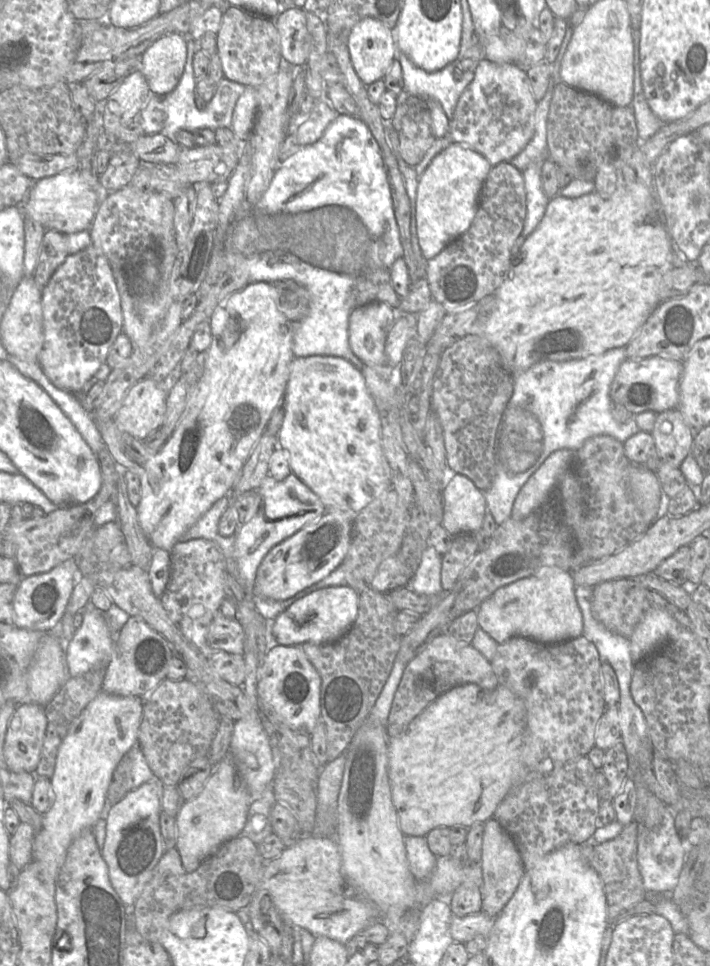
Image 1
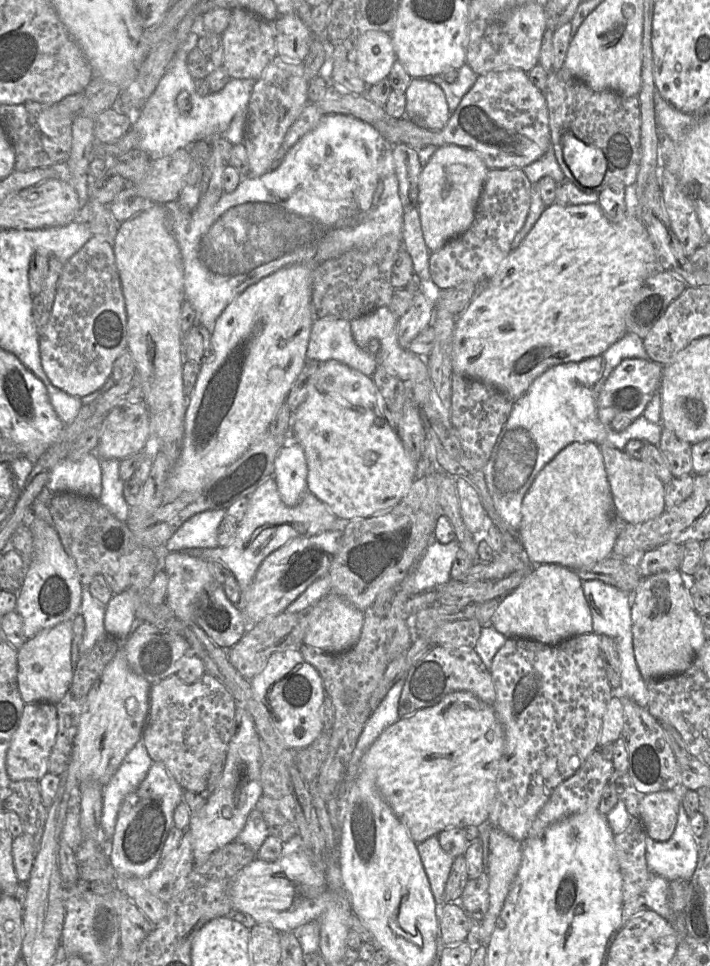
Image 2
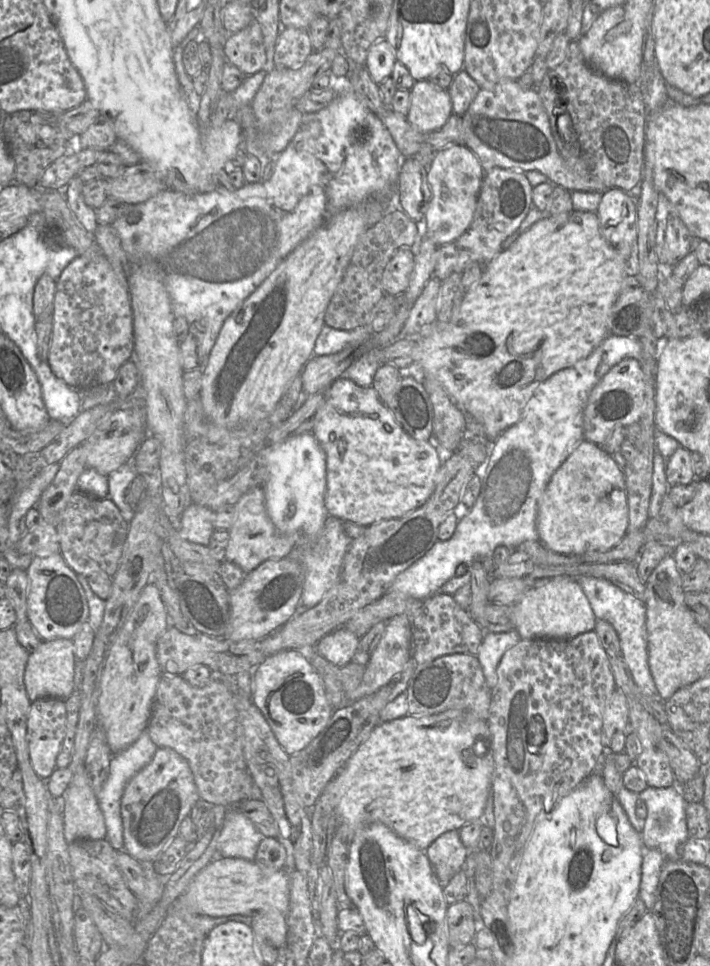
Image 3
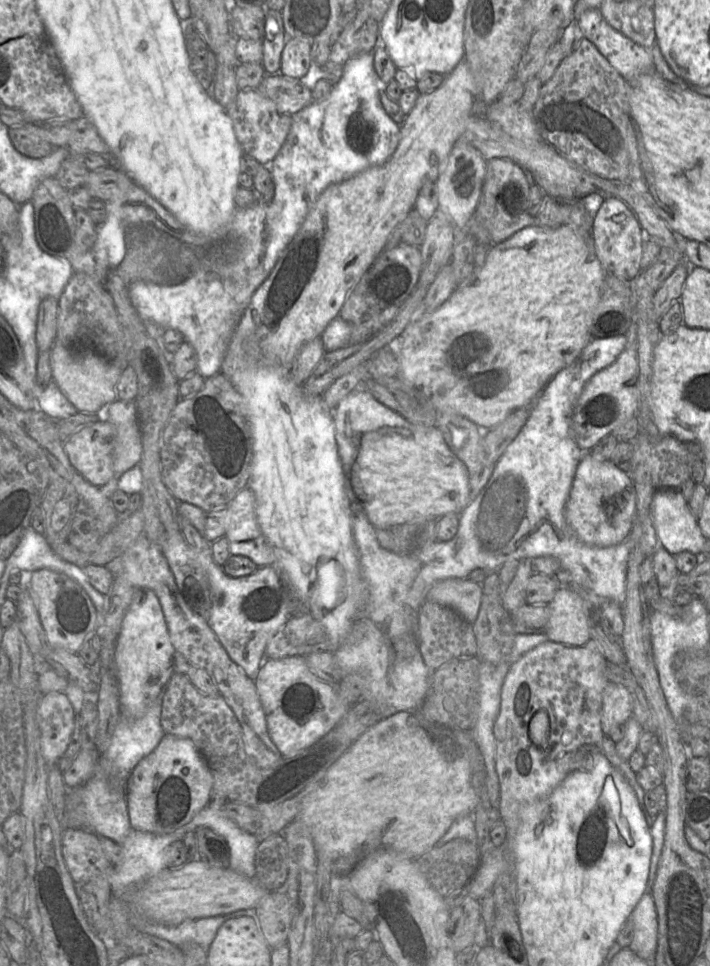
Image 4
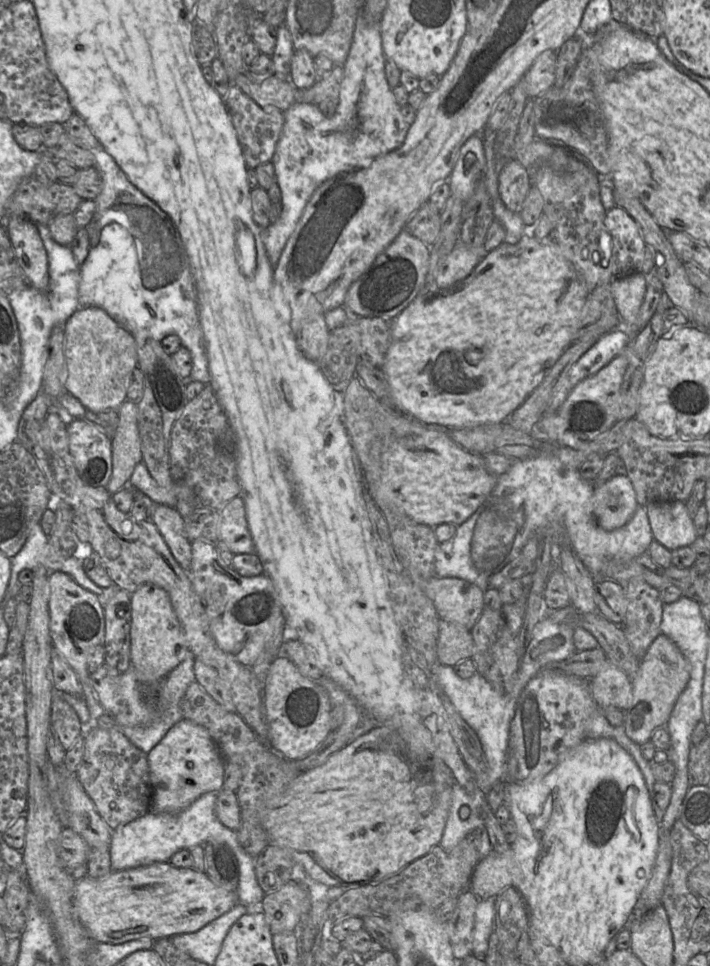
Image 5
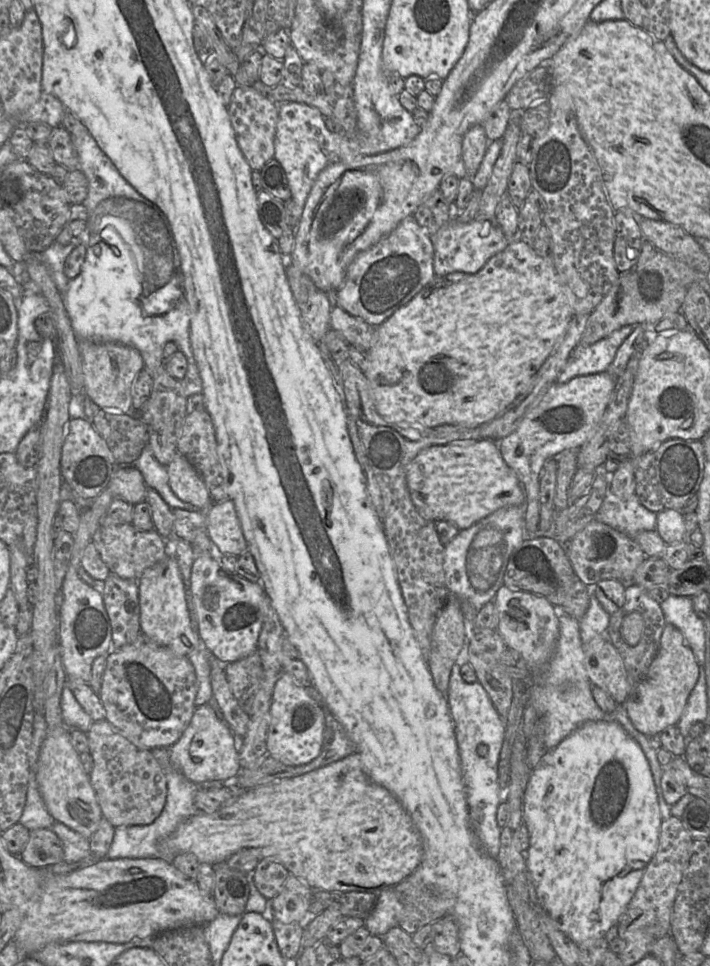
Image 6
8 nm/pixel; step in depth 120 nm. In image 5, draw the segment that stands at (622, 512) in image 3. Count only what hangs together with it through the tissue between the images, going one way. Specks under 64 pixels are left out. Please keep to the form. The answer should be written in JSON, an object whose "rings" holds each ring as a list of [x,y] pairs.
{"rings":[[[615,474],[605,483],[594,484],[593,504],[598,525],[612,531],[631,519],[638,502],[629,477]]]}

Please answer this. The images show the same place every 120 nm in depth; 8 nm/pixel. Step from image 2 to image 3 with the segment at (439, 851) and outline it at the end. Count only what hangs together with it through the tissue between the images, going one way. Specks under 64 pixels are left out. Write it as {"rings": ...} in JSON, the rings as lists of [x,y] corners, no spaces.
{"rings":[[[448,831],[434,840],[425,850],[434,873],[442,887],[461,870],[468,855],[459,831]]]}

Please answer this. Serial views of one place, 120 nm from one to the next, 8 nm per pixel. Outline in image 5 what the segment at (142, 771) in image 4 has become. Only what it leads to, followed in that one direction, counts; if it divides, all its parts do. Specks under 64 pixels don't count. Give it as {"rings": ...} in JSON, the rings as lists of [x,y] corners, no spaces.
{"rings":[[[190,720],[177,722],[148,754],[152,788],[149,812],[176,813],[188,808],[202,794],[220,791],[225,762],[208,730]]]}

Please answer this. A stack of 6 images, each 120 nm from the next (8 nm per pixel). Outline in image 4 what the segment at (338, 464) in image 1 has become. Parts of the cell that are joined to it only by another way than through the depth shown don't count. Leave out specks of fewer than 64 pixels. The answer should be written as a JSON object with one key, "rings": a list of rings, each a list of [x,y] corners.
{"rings":[[[365,388],[350,392],[333,412],[335,436],[347,488],[361,503],[375,528],[392,527],[414,520],[460,514],[472,501],[469,473],[464,463],[446,444],[437,426],[411,424],[398,413],[377,401]]]}

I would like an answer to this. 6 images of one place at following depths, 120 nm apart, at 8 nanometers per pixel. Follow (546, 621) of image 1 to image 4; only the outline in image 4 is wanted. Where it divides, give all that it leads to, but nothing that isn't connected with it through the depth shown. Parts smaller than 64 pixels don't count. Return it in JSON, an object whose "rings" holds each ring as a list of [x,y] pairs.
{"rings":[[[562,585],[548,603],[548,608],[550,615],[544,633],[549,640],[568,646],[583,646],[589,641],[591,637],[587,604],[571,585]]]}

